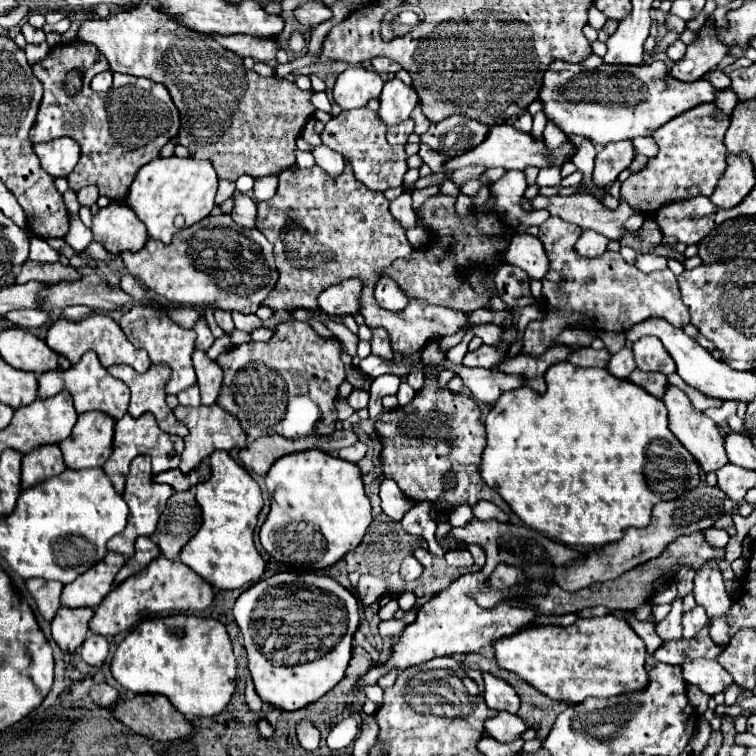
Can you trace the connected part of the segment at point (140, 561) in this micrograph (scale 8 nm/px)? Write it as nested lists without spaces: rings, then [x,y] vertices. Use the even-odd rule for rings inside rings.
[[[140,536],[140,538],[136,540],[136,554],[126,560],[124,568],[120,568],[120,572],[116,574],[114,584],[118,586],[118,584],[124,582],[128,576],[140,572],[142,568],[146,568],[146,566],[148,566],[154,558],[158,558],[158,556],[160,556],[160,548],[156,548],[154,538],[144,538],[144,536]]]

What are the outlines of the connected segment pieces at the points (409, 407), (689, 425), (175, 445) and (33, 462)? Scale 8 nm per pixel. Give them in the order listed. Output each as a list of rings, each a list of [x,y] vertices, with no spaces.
[[[424,368],[424,386],[414,400],[396,410],[382,412],[374,428],[382,442],[380,466],[386,478],[396,480],[398,488],[414,502],[428,502],[438,512],[448,514],[456,506],[474,506],[480,500],[502,500],[488,488],[478,474],[484,450],[484,424],[478,404],[464,394],[452,394],[438,386],[440,370]]]
[[[668,384],[666,386],[666,392],[662,396],[666,408],[670,414],[674,414],[674,420],[668,420],[668,426],[672,428],[672,434],[684,444],[684,448],[688,448],[688,452],[692,452],[692,456],[700,462],[700,468],[702,472],[712,472],[712,470],[718,470],[722,468],[728,458],[726,458],[726,452],[724,452],[724,438],[718,430],[718,426],[702,412],[702,410],[696,410],[688,398],[686,392],[682,392],[680,388]]]
[[[126,414],[126,416],[122,416],[122,418],[116,422],[116,426],[114,426],[112,456],[106,460],[106,464],[102,466],[102,470],[104,470],[106,476],[110,478],[114,490],[116,490],[118,494],[122,494],[122,490],[124,490],[124,478],[126,478],[126,474],[128,474],[130,462],[132,462],[136,456],[148,454],[148,456],[152,458],[152,472],[154,472],[154,474],[160,474],[160,472],[178,468],[182,448],[184,448],[184,440],[182,440],[180,436],[162,432],[162,430],[158,428],[156,418],[154,418],[152,414],[144,414],[144,416],[140,416],[140,418],[132,418],[130,414]]]
[[[48,444],[44,448],[36,448],[36,452],[28,452],[28,456],[22,458],[22,490],[58,476],[64,468],[66,464],[56,444]]]

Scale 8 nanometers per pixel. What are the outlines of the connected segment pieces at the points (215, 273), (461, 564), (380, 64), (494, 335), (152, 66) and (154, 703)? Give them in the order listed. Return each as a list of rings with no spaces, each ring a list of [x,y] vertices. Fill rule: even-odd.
[[[230,214],[206,216],[198,224],[176,232],[170,244],[148,238],[142,250],[122,252],[120,258],[128,272],[148,290],[164,296],[168,302],[192,308],[210,306],[254,314],[278,280],[272,244],[260,230],[240,228]]]
[[[452,550],[452,552],[446,552],[446,562],[448,566],[454,566],[454,568],[470,568],[474,562],[472,554],[468,550]]]
[[[374,58],[374,60],[372,60],[372,66],[374,66],[374,70],[376,70],[378,74],[396,74],[396,72],[402,70],[400,64],[392,62],[390,58]]]
[[[480,324],[480,326],[472,326],[474,334],[480,336],[484,340],[484,344],[500,344],[502,342],[502,328],[496,324]]]
[[[138,2],[136,6],[108,18],[86,18],[78,30],[78,40],[94,44],[108,58],[112,72],[162,82],[172,92],[170,96],[180,110],[182,126],[178,142],[190,150],[192,158],[210,160],[218,172],[218,178],[236,182],[242,174],[252,178],[278,176],[278,172],[294,164],[296,138],[300,136],[304,122],[314,114],[314,106],[310,104],[312,92],[300,90],[286,78],[264,78],[254,70],[244,68],[242,58],[222,48],[212,36],[182,28],[180,24],[168,20],[168,16],[156,10],[150,2]]]
[[[138,694],[132,700],[120,700],[110,710],[136,734],[152,740],[188,738],[194,732],[194,726],[174,710],[166,696]]]

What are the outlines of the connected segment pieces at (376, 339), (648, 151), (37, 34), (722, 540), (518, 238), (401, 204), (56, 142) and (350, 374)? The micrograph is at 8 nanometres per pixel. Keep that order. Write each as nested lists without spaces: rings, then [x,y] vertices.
[[[382,328],[380,330],[372,330],[372,354],[374,356],[380,356],[382,360],[386,360],[386,362],[392,362],[392,358],[394,358],[394,352],[392,352],[392,348],[390,348],[390,340],[388,340],[388,334],[384,334],[382,332]]]
[[[636,138],[634,140],[634,148],[636,148],[638,154],[644,154],[648,158],[656,156],[656,152],[658,152],[658,146],[656,146],[654,138]]]
[[[22,24],[20,32],[24,34],[28,44],[42,44],[44,42],[44,30],[38,30],[38,28],[30,26],[30,24]]]
[[[714,527],[703,530],[706,541],[712,544],[715,548],[725,548],[730,540],[730,535],[726,530],[717,529]]]
[[[514,234],[504,260],[506,264],[522,268],[530,278],[542,280],[542,276],[548,272],[548,256],[538,236]]]
[[[404,192],[400,198],[390,202],[390,212],[392,212],[392,216],[396,216],[396,220],[400,222],[400,226],[404,230],[416,228],[416,214],[412,210],[412,200],[410,200],[408,192]]]
[[[54,138],[50,142],[34,144],[32,150],[40,158],[42,168],[54,178],[70,174],[80,158],[80,148],[72,138]]]
[[[348,366],[348,370],[346,370],[346,380],[348,380],[354,388],[364,388],[364,390],[368,390],[368,388],[370,388],[370,382],[372,382],[372,380],[368,380],[368,376],[364,376],[356,366]]]

